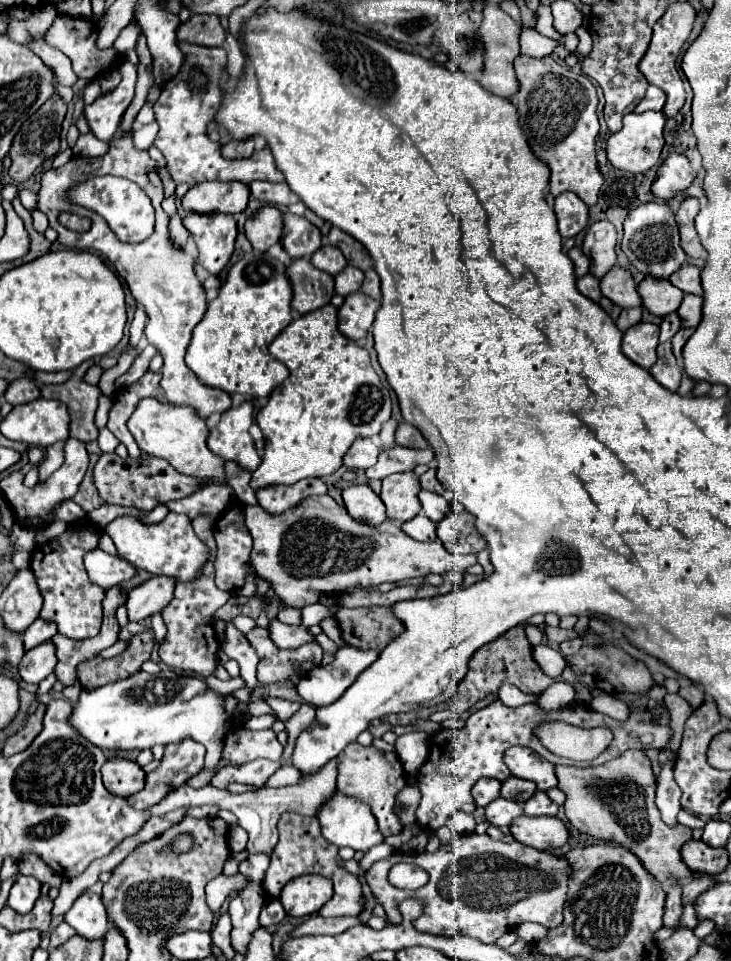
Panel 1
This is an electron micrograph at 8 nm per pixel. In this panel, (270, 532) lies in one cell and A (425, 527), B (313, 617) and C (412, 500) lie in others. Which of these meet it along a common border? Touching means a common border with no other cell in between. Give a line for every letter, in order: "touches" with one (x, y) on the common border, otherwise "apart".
A: touches (413, 537)
B: touches (308, 604)
C: touches (393, 519)

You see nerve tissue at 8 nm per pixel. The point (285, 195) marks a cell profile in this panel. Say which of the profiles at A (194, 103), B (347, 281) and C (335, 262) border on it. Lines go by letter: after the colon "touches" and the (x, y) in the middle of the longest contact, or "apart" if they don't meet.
A: touches (267, 181)
B: apart
C: apart

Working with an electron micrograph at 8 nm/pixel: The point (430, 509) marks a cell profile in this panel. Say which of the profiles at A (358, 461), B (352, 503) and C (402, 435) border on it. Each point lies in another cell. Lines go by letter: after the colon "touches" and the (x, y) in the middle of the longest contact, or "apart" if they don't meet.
A: apart
B: apart
C: apart

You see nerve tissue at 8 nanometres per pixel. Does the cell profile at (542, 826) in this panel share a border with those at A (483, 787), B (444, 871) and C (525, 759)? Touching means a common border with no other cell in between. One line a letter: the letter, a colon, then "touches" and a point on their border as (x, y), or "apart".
A: apart
B: touches (529, 845)
C: apart

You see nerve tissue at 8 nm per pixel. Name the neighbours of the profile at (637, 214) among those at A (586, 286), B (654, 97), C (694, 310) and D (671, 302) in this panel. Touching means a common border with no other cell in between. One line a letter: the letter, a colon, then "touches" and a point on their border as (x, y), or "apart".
A: apart
B: apart
C: apart
D: touches (656, 277)

